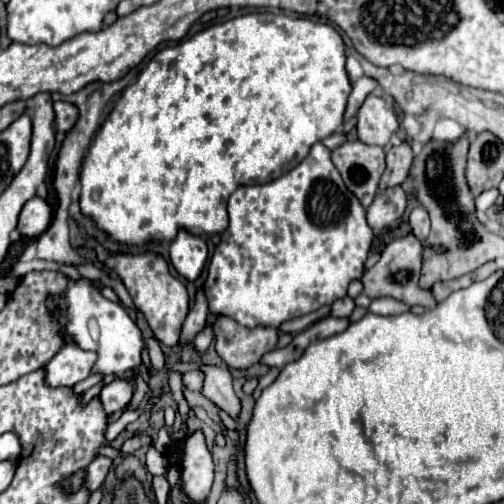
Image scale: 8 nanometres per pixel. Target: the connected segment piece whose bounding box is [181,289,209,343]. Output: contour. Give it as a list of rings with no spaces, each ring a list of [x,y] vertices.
[[[197,289],[195,293],[195,303],[191,305],[191,311],[183,323],[183,331],[181,331],[181,343],[187,343],[187,341],[193,341],[195,335],[203,329],[205,325],[205,319],[207,319],[207,313],[209,313],[209,307],[207,307],[207,297],[205,297],[205,291],[203,289]]]

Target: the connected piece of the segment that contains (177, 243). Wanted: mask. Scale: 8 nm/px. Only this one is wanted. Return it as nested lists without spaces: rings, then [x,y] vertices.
[[[181,229],[171,241],[171,263],[189,281],[195,281],[207,261],[207,245],[201,237]]]

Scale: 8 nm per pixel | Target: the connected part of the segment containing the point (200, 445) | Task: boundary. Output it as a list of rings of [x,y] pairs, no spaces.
[[[201,433],[187,437],[181,461],[183,491],[191,501],[205,501],[213,483],[213,459]]]

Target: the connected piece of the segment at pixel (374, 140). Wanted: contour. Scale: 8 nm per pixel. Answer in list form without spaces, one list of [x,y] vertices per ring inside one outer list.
[[[371,93],[359,109],[359,121],[357,121],[359,141],[383,147],[397,131],[399,131],[399,119],[395,109],[387,105],[383,97]]]

